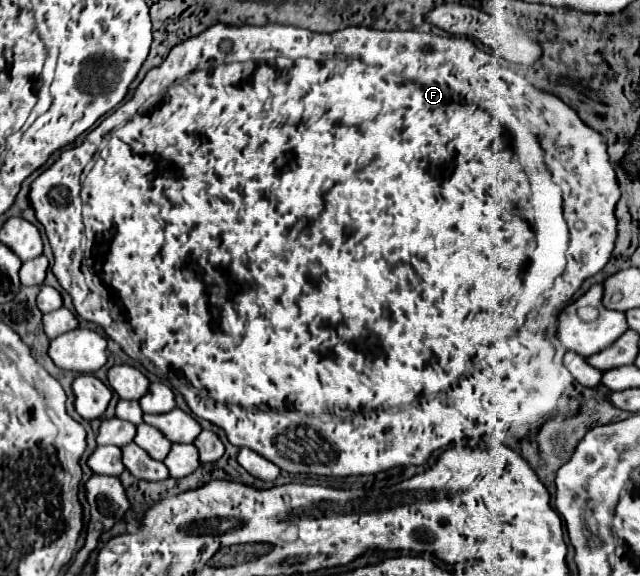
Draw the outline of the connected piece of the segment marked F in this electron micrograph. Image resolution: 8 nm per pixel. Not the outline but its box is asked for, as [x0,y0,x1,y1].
[29,23,621,475]

